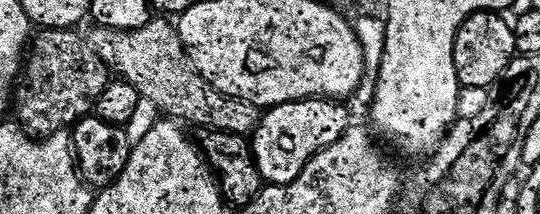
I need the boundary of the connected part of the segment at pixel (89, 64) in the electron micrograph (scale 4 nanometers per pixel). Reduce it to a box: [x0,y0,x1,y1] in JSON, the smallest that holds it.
[16,28,112,138]

